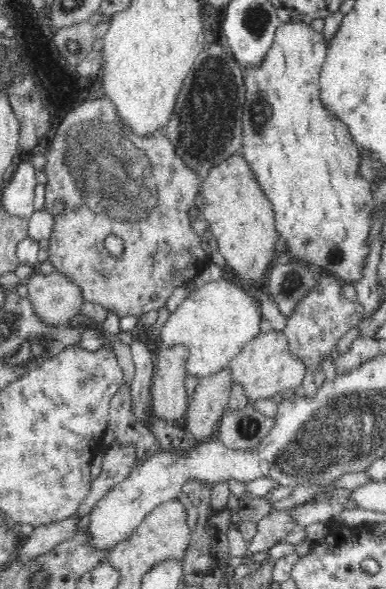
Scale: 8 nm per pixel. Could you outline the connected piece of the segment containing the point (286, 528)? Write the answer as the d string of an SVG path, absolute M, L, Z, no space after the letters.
M288 510L275 511L267 514L258 521L256 532L252 540L247 542L246 554L254 555L272 548L275 544L284 541L286 535L295 524L288 516Z

